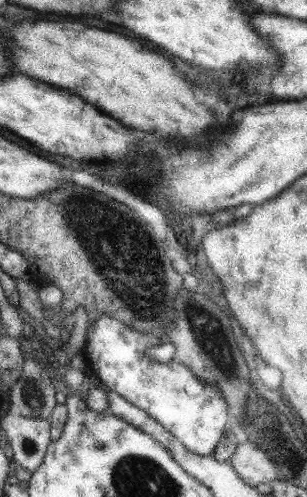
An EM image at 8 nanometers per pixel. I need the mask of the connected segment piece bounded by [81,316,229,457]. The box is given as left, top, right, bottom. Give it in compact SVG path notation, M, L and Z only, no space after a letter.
M100 316L95 322L89 322L89 324L85 344L81 349L86 370L93 372L107 389L121 395L129 401L129 404L136 406L149 418L159 423L185 447L185 450L203 457L212 456L213 448L222 438L229 420L226 402L220 396L216 386L202 382L193 372L176 360L160 363L147 358L145 351L149 347L155 347L155 344L158 343L155 336L145 336L143 332L135 332L134 328L129 328L126 324L110 316Z

